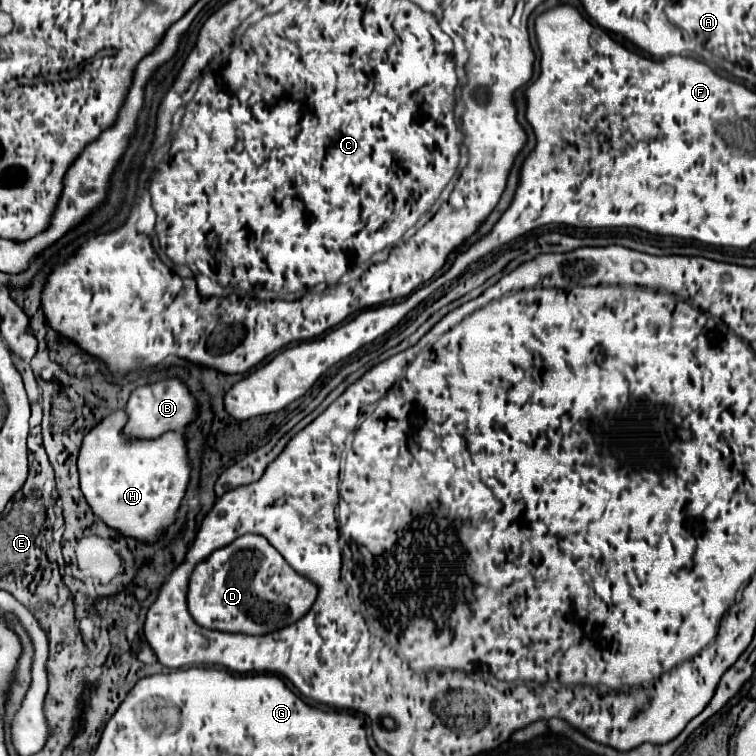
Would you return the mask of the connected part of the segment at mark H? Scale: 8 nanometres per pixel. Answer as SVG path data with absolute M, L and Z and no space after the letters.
M118 410L84 436L78 456L80 488L92 512L103 522L124 536L156 542L174 520L190 478L184 436L168 432L156 440L128 440L120 434L124 422L126 412Z

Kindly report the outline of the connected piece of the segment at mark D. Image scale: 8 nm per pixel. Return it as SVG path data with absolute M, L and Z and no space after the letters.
M244 534L194 566L188 582L188 612L202 626L220 632L264 636L298 622L314 604L316 586L296 574L264 536Z

